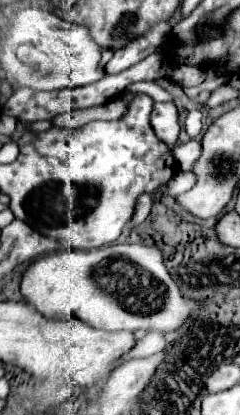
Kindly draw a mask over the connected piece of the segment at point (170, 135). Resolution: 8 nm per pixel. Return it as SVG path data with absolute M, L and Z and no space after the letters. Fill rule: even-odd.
M172 102L154 104L150 120L152 120L154 132L158 134L158 138L162 138L162 142L176 144L182 128L180 128L180 122L178 122L178 108Z

